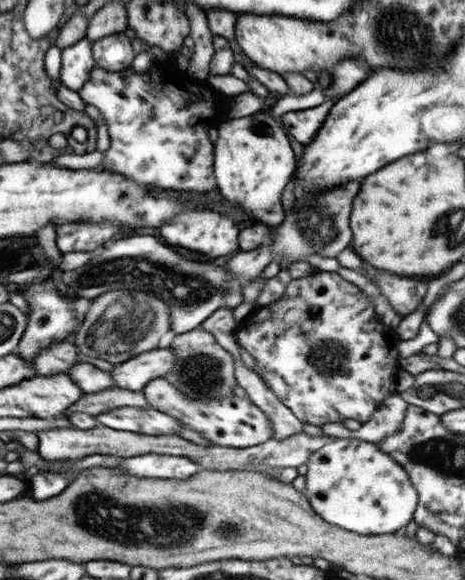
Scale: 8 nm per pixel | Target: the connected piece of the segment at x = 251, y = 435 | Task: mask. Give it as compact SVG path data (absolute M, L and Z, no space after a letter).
M164 378L149 382L141 392L145 394L145 399L151 408L155 408L155 411L176 417L177 420L184 423L185 427L198 431L217 446L249 448L265 443L272 438L272 425L269 418L249 401L248 397L241 399L232 394L221 400L203 402L203 400L183 396L179 389Z

